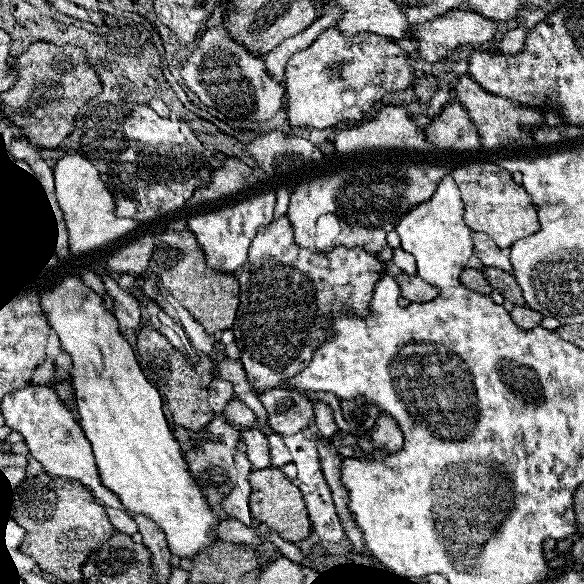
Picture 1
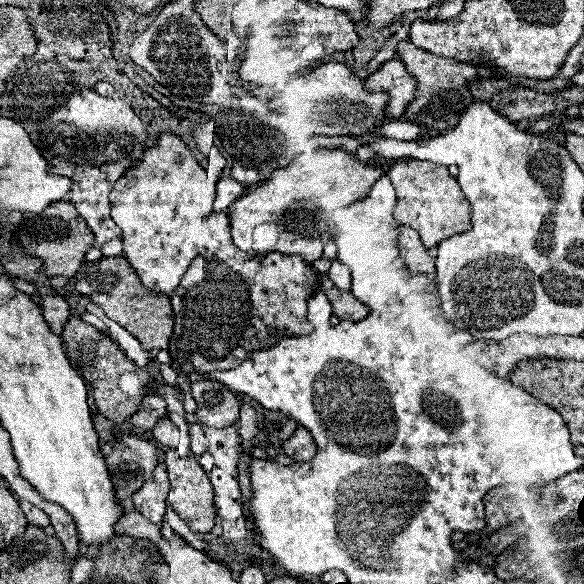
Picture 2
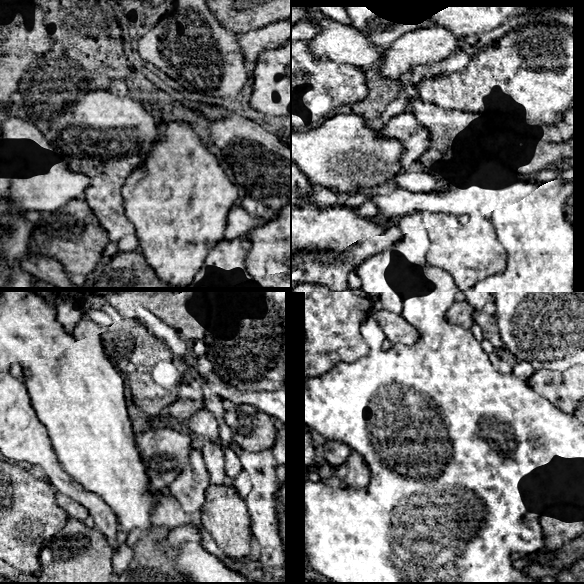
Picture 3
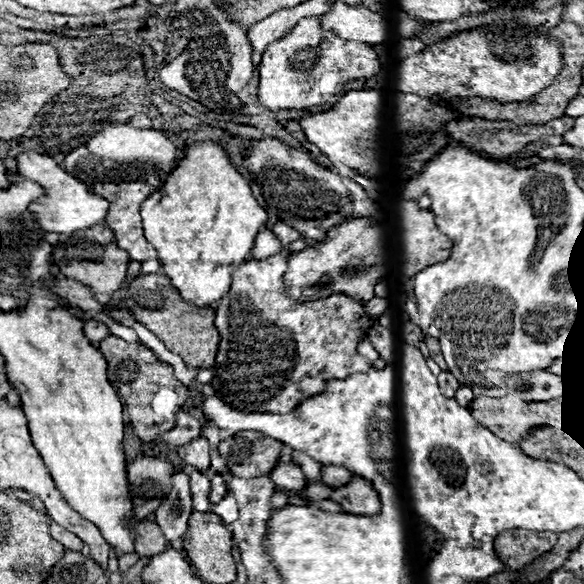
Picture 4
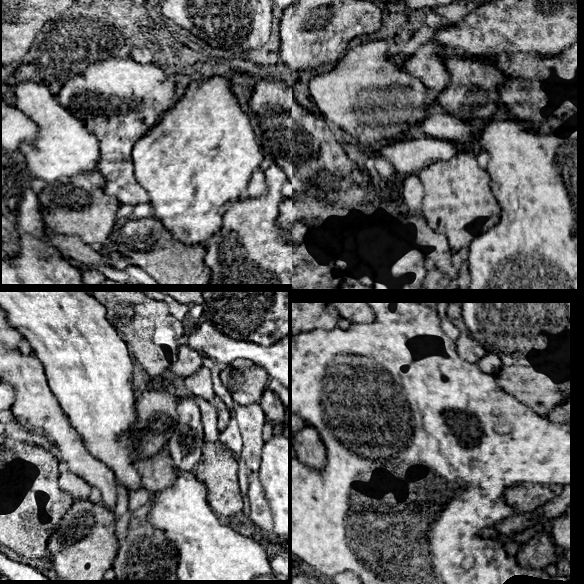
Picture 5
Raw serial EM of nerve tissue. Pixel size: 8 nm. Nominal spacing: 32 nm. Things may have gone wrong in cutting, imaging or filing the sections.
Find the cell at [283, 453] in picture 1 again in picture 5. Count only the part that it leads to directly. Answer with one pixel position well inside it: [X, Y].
[224, 416]

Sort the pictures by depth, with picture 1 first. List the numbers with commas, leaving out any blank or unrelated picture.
1, 2, 3, 4, 5

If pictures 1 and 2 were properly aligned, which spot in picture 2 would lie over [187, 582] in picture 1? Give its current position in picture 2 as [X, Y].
[92, 574]

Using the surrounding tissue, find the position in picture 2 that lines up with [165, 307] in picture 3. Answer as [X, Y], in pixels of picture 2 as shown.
[131, 316]

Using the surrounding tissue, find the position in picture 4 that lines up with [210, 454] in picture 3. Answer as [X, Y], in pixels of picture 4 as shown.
[197, 482]

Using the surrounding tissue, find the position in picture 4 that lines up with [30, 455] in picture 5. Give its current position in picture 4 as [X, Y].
[14, 508]

